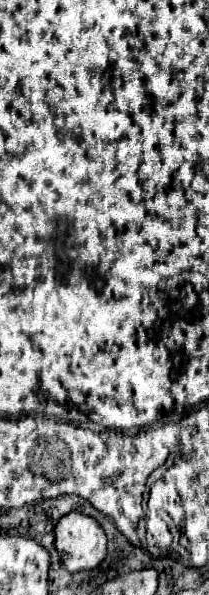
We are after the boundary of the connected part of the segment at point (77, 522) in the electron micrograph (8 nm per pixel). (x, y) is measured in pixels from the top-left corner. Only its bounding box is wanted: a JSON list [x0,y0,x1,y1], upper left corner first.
[55,511,107,573]

